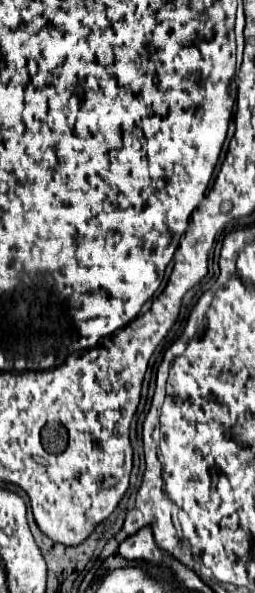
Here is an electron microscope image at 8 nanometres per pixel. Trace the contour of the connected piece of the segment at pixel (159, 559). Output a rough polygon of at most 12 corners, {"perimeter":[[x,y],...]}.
{"perimeter":[[146,526],[126,538],[118,554],[172,568]]}

